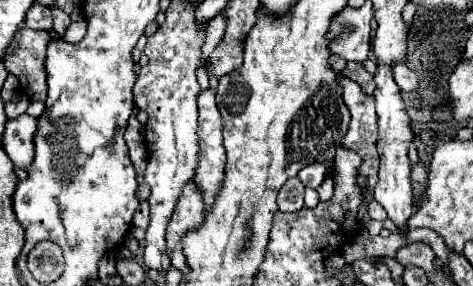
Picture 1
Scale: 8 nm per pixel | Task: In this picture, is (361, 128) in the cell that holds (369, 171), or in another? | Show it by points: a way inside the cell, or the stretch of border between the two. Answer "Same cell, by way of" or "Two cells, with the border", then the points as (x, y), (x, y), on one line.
Same cell, by way of (368, 150)

